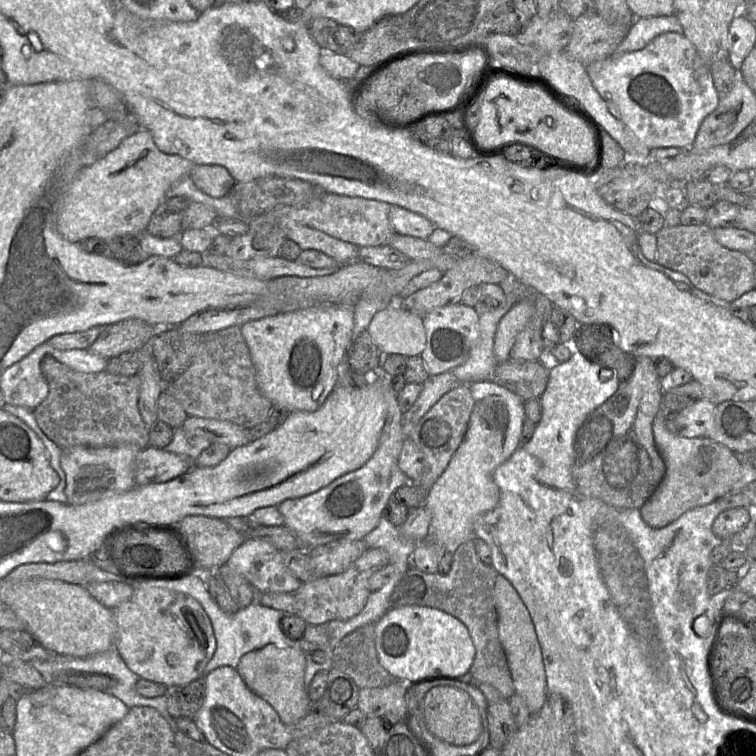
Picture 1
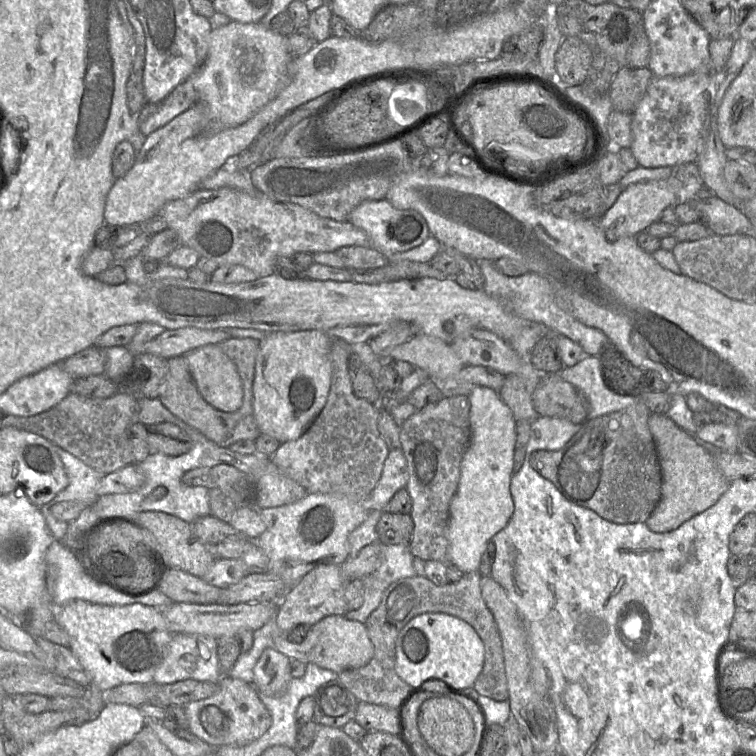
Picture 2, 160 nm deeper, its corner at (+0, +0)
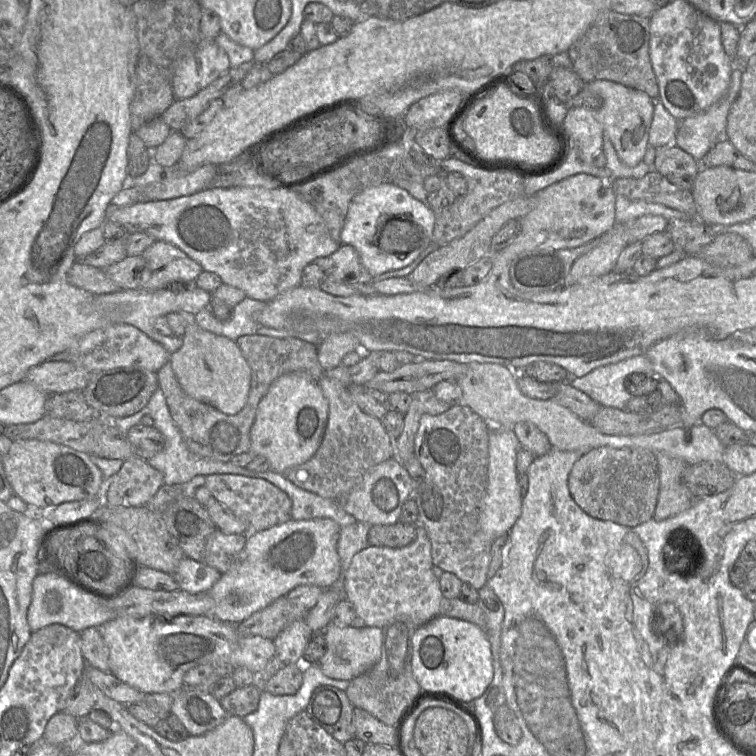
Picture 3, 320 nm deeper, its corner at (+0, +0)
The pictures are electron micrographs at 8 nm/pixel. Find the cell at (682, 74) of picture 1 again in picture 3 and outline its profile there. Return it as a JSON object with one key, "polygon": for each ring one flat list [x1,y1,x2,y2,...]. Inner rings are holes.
{"polygon":[[733,69,732,86,722,104,714,105,700,115,678,120,674,144,689,153,698,163,717,143,727,140,727,117,738,97,742,72,742,69]]}

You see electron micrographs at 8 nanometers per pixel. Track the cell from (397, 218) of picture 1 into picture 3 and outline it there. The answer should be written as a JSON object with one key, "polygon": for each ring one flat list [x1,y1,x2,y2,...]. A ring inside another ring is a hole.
{"polygon":[[393,184,371,186,350,202,340,242,356,249,361,263,374,277,411,264,433,242,435,222,434,211,406,190]]}

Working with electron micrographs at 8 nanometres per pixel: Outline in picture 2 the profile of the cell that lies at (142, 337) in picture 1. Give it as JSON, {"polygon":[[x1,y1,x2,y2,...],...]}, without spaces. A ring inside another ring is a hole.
{"polygon":[[91,346,60,364,74,379,79,379,91,375,104,374,106,358,102,349,97,346]]}

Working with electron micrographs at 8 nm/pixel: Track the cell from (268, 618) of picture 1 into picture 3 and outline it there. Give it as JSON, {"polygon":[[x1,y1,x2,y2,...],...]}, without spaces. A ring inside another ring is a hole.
{"polygon":[[40,568,39,574,33,580,31,595,27,612,27,623,31,633,53,624,60,624,81,632,90,627,98,628,115,617,107,600,83,592,63,578]]}

